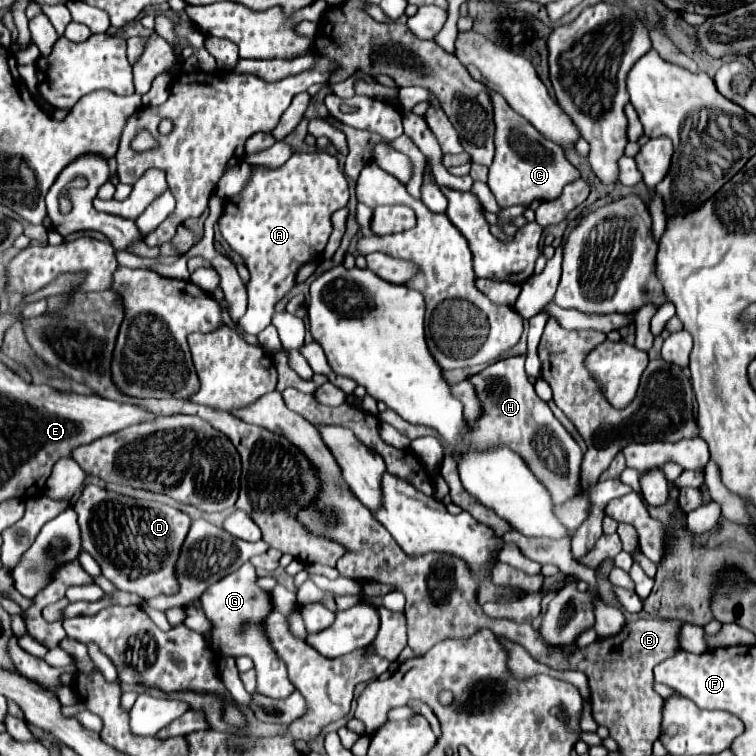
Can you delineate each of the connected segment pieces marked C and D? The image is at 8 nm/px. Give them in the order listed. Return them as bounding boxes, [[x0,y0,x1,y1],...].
[[489,89,579,205],[73,485,191,599]]

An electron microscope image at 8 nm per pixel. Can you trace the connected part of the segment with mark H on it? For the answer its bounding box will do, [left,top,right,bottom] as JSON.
[469,357,583,505]

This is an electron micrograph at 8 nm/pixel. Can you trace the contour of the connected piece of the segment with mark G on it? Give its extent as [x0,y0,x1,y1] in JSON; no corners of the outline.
[201,562,295,699]

